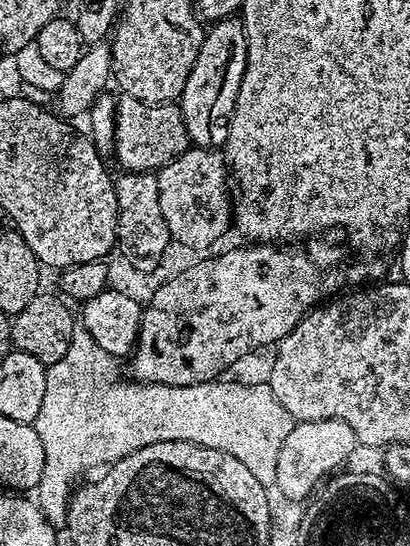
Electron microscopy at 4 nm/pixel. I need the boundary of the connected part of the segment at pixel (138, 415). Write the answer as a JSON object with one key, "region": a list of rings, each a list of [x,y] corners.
{"region":[[[84,329],[74,330],[71,345],[59,361],[48,364],[45,372],[47,389],[43,393],[43,405],[32,426],[38,431],[43,441],[44,466],[42,479],[35,490],[35,502],[50,523],[64,524],[69,513],[69,496],[74,490],[77,478],[92,467],[104,468],[122,459],[143,445],[159,441],[191,441],[207,445],[211,449],[223,449],[231,453],[235,461],[243,461],[251,469],[255,481],[266,489],[277,482],[275,469],[279,461],[279,449],[287,433],[291,433],[295,420],[289,416],[287,409],[279,405],[275,393],[264,382],[261,383],[196,383],[186,387],[172,387],[163,383],[142,383],[128,378],[117,379],[118,360],[101,349]]]}

